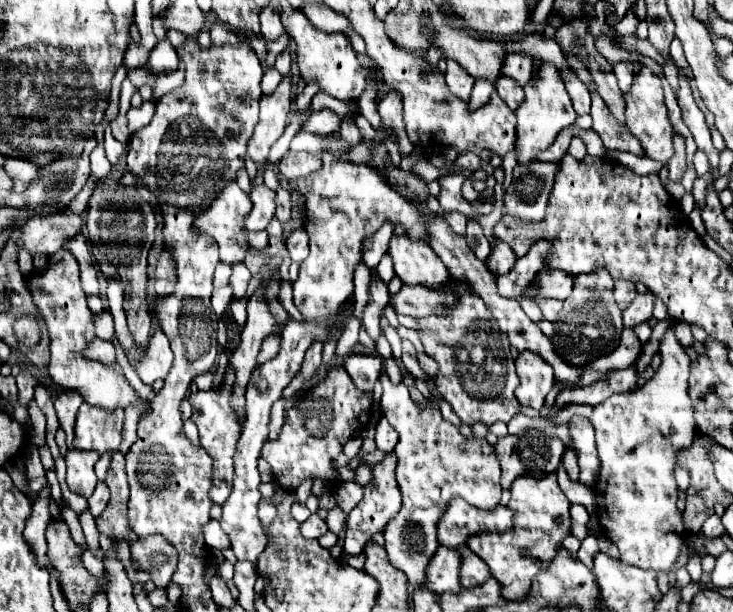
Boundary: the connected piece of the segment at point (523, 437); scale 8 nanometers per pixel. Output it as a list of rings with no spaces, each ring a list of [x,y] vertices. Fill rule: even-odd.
[[[525,430],[523,434],[517,434],[517,436],[499,438],[495,444],[495,454],[501,462],[501,486],[509,488],[513,484],[513,480],[519,476],[541,478],[541,476],[557,472],[563,452],[565,452],[565,444],[557,436],[551,436],[551,434],[545,434],[539,430]]]

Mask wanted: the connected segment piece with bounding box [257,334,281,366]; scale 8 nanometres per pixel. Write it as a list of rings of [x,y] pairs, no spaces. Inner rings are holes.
[[[267,336],[261,344],[261,352],[259,352],[259,358],[257,358],[257,366],[263,366],[267,360],[275,358],[277,356],[277,350],[279,350],[279,344],[281,344],[281,338],[279,336]]]

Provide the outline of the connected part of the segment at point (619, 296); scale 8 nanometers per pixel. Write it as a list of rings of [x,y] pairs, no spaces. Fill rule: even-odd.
[[[615,280],[615,290],[613,292],[615,292],[615,302],[621,310],[625,310],[633,302],[633,298],[637,296],[635,284],[631,280]]]

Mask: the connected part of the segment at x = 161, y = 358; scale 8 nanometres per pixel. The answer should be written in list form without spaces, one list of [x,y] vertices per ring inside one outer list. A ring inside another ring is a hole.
[[[155,332],[143,360],[135,364],[135,370],[141,382],[151,386],[155,380],[161,380],[167,376],[171,362],[173,362],[173,352],[167,336],[163,332]]]

